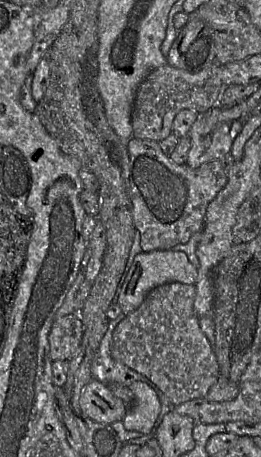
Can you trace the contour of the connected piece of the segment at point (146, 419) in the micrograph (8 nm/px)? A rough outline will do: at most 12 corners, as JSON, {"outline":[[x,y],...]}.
{"outline":[[140,381],[129,385],[134,401],[125,429],[152,432],[161,410],[158,395]]}

